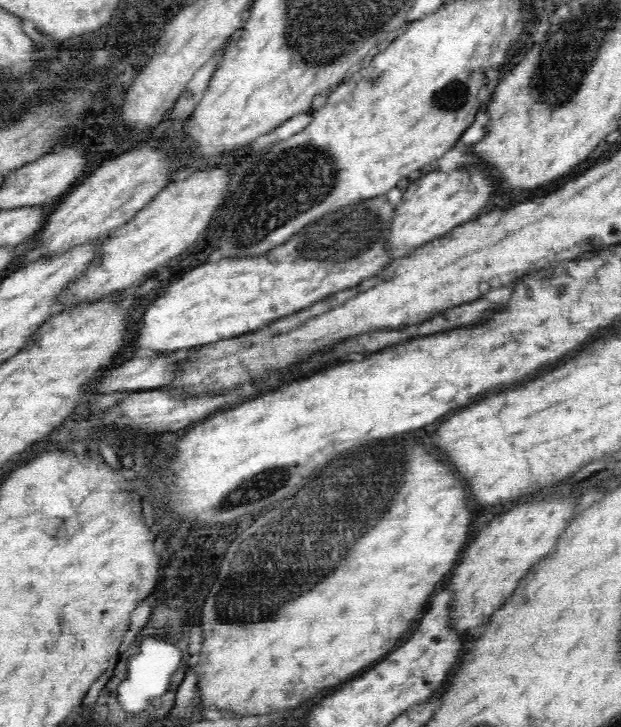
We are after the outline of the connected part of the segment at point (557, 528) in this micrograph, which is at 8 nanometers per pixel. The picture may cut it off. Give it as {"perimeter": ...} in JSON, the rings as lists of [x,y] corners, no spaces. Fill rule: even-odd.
{"perimeter":[[[545,494],[544,502],[516,506],[504,516],[496,516],[488,530],[484,530],[464,552],[460,564],[450,578],[450,602],[448,602],[448,628],[456,634],[464,634],[470,628],[486,624],[488,616],[512,596],[518,582],[540,562],[554,546],[558,534],[564,530],[564,520],[579,496],[553,498]]]}

